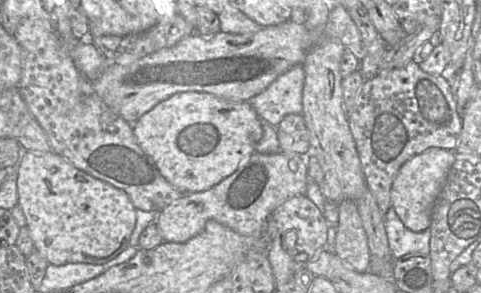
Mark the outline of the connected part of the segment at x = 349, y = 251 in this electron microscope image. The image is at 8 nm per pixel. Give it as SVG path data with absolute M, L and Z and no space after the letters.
M348 199L337 204L337 207L339 211L339 219L335 226L334 252L338 258L352 269L361 273L368 272L371 253L356 203Z

